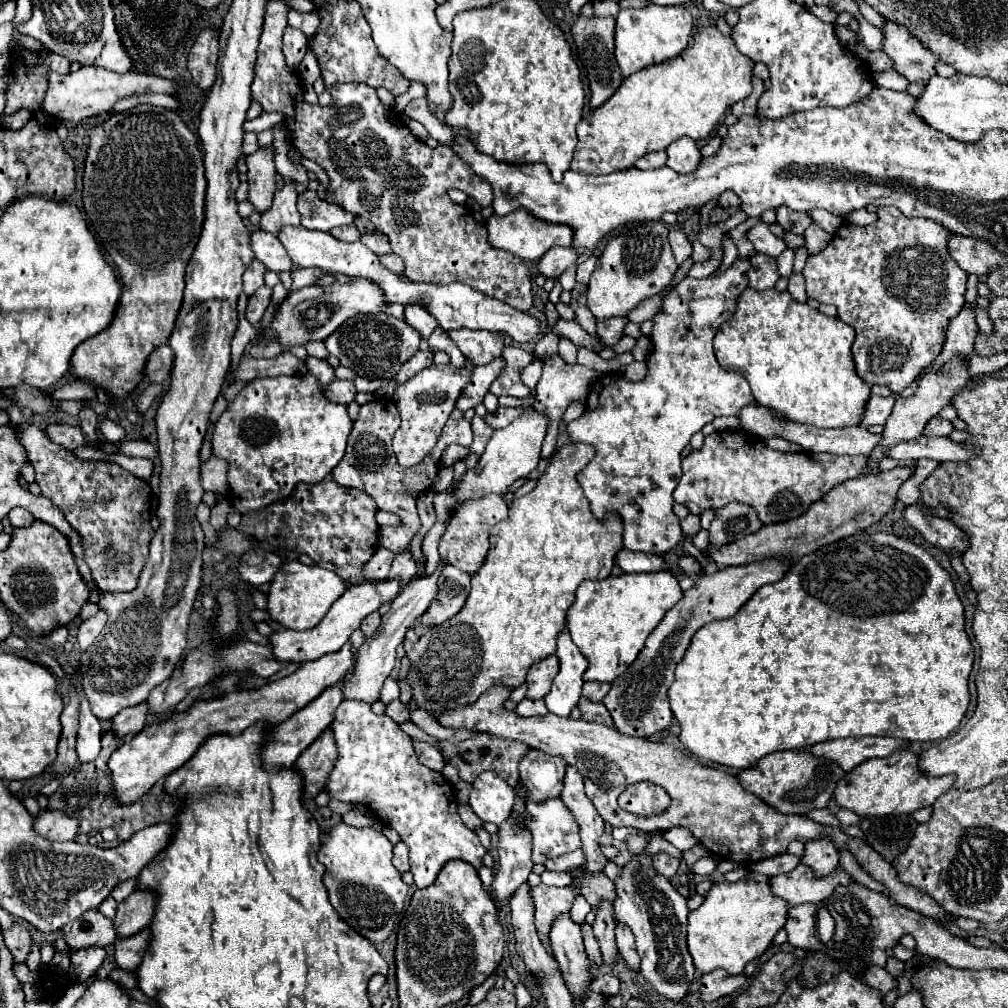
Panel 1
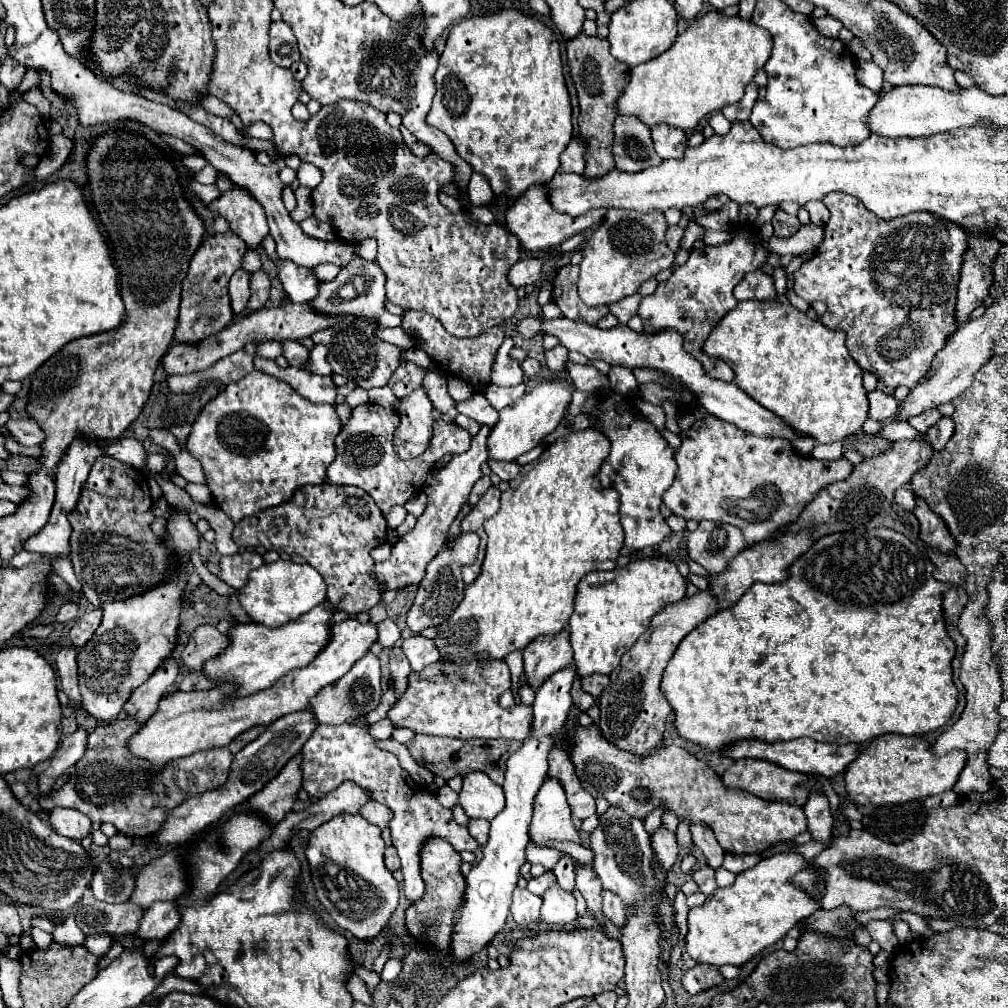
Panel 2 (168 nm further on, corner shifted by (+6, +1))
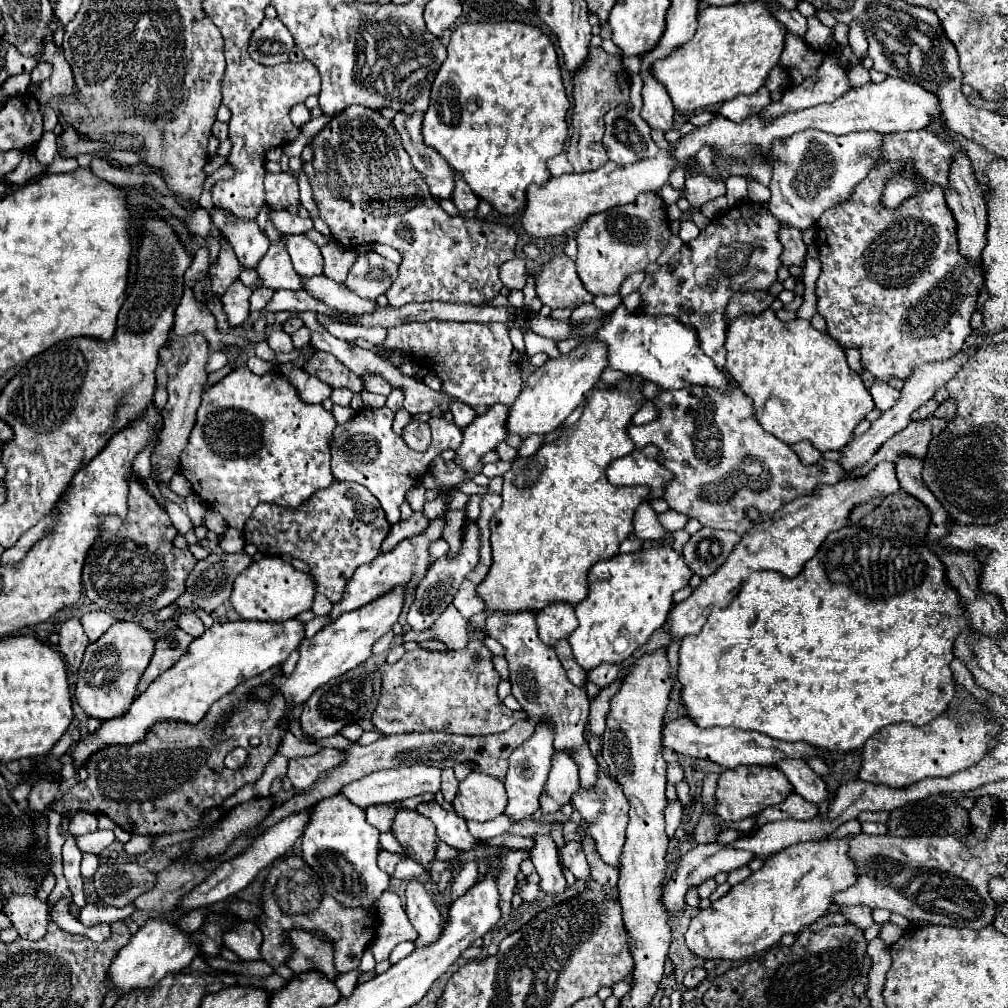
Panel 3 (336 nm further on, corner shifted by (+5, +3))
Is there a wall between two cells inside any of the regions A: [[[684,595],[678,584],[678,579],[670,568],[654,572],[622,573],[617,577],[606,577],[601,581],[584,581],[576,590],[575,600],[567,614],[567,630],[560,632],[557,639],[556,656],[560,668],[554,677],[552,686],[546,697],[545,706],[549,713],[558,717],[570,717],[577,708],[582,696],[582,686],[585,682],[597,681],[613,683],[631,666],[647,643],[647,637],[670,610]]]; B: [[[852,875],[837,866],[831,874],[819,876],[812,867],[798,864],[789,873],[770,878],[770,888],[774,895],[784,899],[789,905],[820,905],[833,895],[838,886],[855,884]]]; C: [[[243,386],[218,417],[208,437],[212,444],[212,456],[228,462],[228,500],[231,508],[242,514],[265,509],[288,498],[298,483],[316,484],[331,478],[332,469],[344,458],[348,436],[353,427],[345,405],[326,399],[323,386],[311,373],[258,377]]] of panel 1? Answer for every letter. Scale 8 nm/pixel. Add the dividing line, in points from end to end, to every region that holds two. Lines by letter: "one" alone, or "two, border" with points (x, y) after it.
A: two, border (567, 629), (569, 637), (587, 663), (582, 675), (584, 682)
B: one
C: one

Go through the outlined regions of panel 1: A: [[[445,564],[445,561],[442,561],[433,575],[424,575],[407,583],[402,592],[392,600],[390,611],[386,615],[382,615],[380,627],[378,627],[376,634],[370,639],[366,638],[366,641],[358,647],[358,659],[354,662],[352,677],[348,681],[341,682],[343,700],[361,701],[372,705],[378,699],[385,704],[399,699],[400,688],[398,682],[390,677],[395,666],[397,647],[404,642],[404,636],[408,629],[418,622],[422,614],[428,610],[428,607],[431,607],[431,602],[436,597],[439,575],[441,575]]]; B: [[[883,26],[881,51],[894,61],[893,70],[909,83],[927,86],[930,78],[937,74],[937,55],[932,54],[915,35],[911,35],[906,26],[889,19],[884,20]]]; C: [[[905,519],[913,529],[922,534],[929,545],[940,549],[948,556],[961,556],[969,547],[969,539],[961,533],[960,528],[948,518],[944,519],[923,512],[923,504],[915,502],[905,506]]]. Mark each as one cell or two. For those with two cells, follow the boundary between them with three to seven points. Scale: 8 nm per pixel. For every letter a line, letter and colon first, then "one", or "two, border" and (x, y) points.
A: two, border (389, 676), (383, 681), (379, 689), (380, 699)
B: one
C: one

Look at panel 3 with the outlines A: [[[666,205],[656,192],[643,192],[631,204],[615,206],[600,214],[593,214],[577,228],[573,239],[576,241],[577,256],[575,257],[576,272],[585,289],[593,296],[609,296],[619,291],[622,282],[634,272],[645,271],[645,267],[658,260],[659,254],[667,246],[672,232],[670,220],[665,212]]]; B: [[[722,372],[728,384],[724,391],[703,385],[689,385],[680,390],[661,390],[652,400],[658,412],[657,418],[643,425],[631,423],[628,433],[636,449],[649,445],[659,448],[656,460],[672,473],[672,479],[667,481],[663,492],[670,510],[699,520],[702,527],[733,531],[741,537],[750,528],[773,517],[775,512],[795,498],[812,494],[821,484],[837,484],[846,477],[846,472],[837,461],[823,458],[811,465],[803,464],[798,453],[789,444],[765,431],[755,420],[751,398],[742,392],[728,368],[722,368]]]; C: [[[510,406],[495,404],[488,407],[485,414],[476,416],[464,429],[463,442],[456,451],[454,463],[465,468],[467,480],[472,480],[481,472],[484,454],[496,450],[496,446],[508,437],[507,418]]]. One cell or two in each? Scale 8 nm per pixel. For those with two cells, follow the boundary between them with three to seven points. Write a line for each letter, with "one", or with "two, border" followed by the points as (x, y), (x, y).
A: one
B: one
C: one

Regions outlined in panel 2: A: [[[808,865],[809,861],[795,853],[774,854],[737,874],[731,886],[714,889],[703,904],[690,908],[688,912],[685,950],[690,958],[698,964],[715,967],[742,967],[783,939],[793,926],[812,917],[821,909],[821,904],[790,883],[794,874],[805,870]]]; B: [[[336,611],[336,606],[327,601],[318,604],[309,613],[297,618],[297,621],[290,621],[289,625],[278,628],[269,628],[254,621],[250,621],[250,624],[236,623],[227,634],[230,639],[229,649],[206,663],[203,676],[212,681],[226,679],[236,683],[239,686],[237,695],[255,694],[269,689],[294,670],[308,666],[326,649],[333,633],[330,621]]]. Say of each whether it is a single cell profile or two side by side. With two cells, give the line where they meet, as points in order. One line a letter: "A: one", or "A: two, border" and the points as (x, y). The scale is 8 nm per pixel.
A: one
B: one

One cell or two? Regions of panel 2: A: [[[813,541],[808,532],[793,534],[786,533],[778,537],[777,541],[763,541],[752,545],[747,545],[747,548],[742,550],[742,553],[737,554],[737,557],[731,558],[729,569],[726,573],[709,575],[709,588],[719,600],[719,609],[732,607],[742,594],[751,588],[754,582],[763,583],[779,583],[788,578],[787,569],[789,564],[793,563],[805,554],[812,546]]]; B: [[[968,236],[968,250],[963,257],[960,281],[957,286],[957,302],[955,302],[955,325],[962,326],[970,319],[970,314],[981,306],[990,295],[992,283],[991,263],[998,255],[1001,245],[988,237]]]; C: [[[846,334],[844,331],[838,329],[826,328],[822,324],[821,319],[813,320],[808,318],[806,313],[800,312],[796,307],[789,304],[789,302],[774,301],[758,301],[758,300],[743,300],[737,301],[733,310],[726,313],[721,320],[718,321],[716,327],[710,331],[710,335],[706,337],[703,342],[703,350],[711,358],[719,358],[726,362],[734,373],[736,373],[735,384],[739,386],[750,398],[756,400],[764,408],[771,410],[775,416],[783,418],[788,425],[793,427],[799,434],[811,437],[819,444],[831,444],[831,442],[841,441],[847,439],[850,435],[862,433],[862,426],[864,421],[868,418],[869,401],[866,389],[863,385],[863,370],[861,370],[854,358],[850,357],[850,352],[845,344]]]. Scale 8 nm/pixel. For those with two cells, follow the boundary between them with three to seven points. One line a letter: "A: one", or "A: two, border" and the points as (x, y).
A: one
B: one
C: one

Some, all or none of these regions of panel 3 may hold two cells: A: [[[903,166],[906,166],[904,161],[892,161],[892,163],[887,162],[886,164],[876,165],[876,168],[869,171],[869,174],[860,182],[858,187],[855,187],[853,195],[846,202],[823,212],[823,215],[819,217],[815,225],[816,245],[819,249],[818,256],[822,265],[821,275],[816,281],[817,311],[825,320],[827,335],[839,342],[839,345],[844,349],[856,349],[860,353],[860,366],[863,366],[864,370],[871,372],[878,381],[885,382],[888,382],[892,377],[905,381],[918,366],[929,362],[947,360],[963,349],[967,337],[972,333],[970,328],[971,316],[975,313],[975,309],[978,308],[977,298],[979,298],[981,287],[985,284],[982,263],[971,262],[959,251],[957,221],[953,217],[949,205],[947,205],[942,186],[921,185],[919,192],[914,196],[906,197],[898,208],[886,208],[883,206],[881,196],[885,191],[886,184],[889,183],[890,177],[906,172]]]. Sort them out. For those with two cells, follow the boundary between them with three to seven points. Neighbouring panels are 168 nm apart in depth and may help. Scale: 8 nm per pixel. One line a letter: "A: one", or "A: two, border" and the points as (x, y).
A: one

